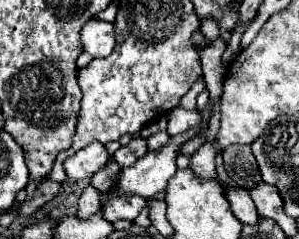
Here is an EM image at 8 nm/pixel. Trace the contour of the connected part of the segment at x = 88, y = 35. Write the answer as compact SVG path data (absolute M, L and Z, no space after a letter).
M91 19L81 29L81 43L83 51L91 57L107 57L115 49L115 27L113 23Z

